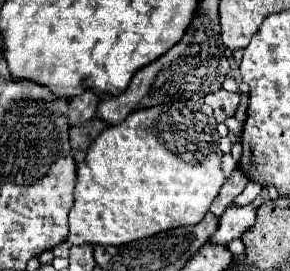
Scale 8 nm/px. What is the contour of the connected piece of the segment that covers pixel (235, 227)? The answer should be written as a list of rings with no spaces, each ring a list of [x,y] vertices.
[[[230,203],[228,209],[226,209],[226,211],[222,213],[222,217],[220,217],[220,227],[218,227],[218,231],[212,235],[210,241],[226,245],[226,243],[230,243],[232,239],[240,239],[240,235],[242,235],[248,227],[252,227],[254,219],[256,219],[256,209],[254,209],[252,203],[242,205],[242,207],[236,205],[236,203]]]

